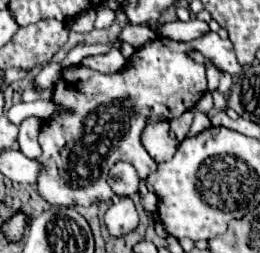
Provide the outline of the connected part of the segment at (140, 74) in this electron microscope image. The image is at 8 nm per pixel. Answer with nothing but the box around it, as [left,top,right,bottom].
[36,31,242,207]

